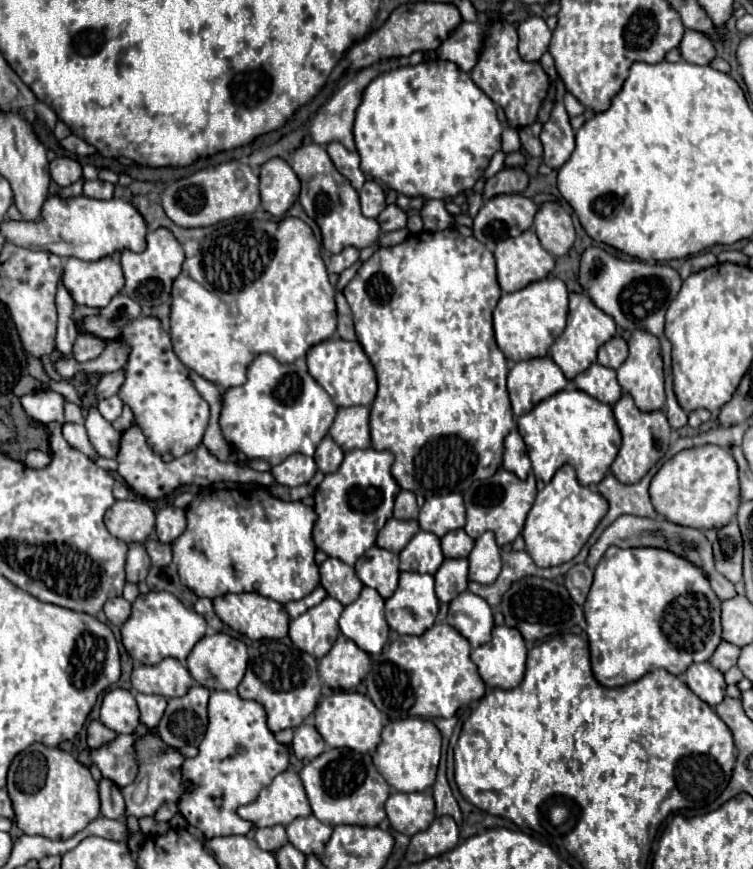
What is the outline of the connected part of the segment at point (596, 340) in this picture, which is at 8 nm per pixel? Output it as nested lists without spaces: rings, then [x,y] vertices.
[[[570,292],[570,312],[568,312],[568,324],[564,332],[554,340],[550,346],[550,358],[560,366],[564,376],[572,380],[576,374],[584,372],[592,362],[596,362],[598,346],[608,342],[616,334],[616,322],[612,316],[604,314],[586,294]]]

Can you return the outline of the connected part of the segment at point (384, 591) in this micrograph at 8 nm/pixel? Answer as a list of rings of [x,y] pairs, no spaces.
[[[372,546],[356,562],[356,574],[364,586],[378,590],[382,598],[390,598],[398,588],[398,556],[384,548]]]

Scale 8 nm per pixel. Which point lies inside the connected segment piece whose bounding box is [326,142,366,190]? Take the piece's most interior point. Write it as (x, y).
(347, 163)

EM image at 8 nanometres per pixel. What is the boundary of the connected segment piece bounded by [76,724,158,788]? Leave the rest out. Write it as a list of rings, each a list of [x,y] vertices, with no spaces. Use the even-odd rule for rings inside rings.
[[[140,724],[132,734],[118,734],[112,742],[100,748],[86,748],[78,754],[78,762],[84,766],[98,766],[102,776],[112,780],[118,788],[124,788],[136,780],[138,754],[136,742],[146,734],[158,734],[158,728]]]

